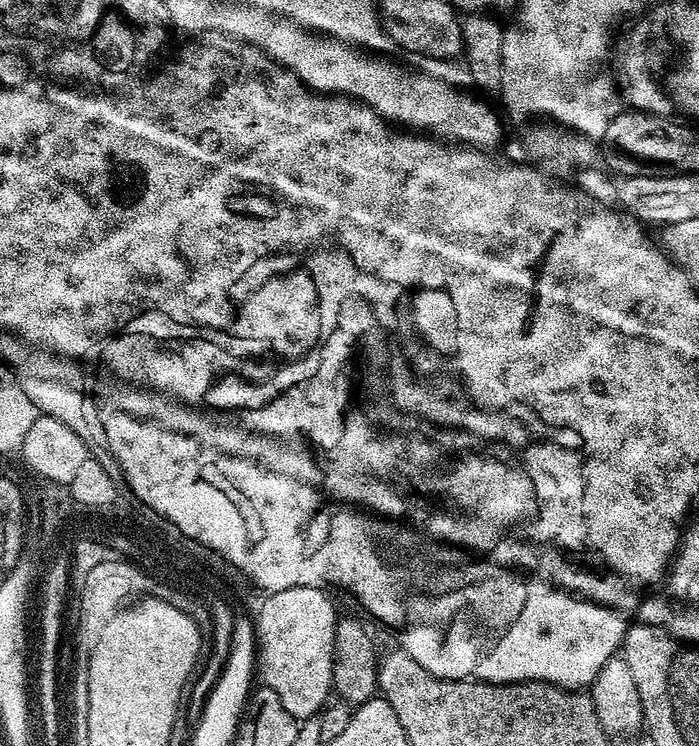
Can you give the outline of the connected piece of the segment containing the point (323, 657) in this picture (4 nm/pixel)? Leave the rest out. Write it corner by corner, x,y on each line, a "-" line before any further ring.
291,588
265,595
260,613
254,616
255,637
258,641
258,676
263,687
274,690
282,698
282,706
303,722
315,717
329,703
332,692
332,655
338,611
323,588

